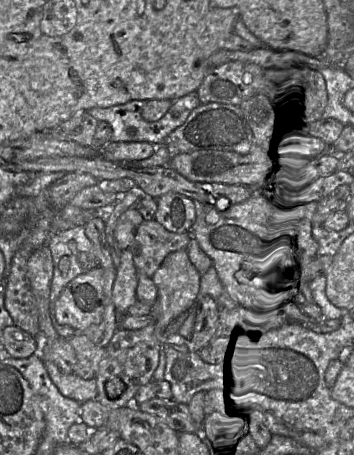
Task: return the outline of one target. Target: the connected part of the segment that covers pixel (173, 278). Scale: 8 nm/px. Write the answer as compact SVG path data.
M187 250L168 254L151 279L157 288L157 299L152 307L154 329L163 333L169 323L191 308L198 297L202 274L191 262Z

